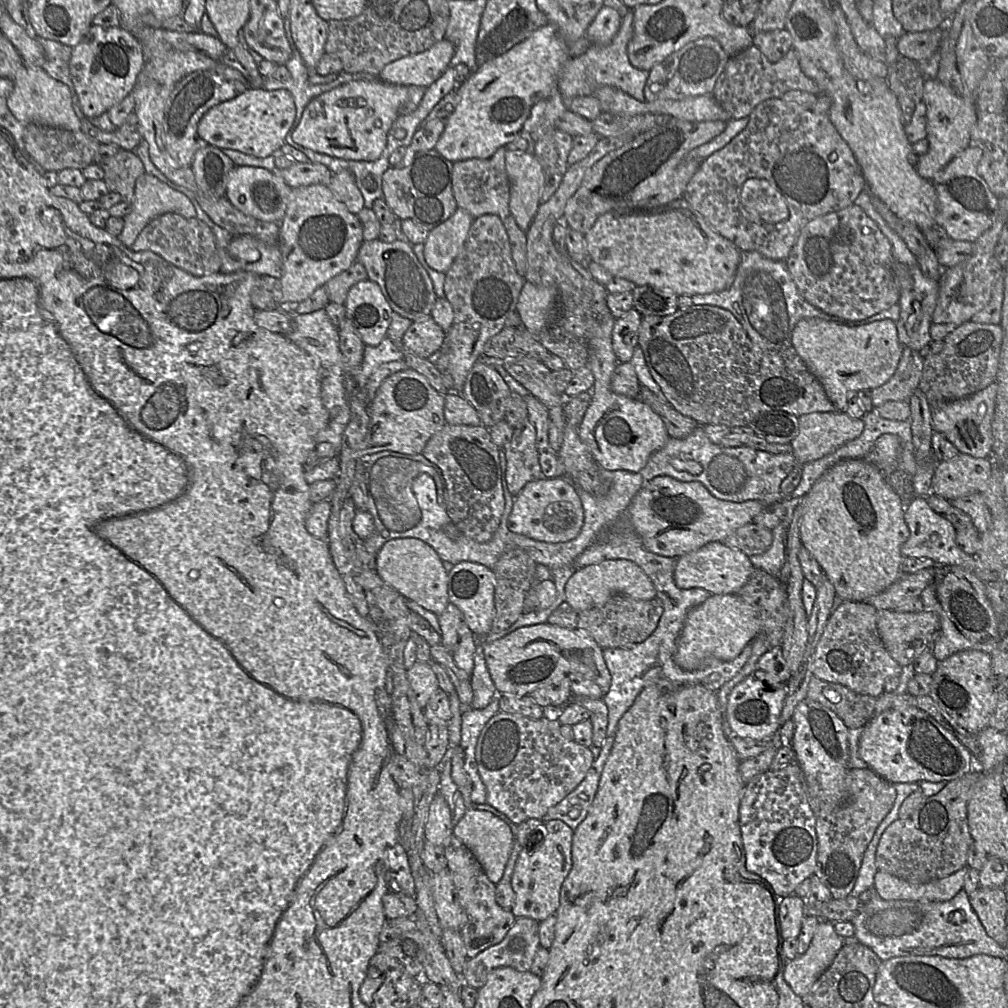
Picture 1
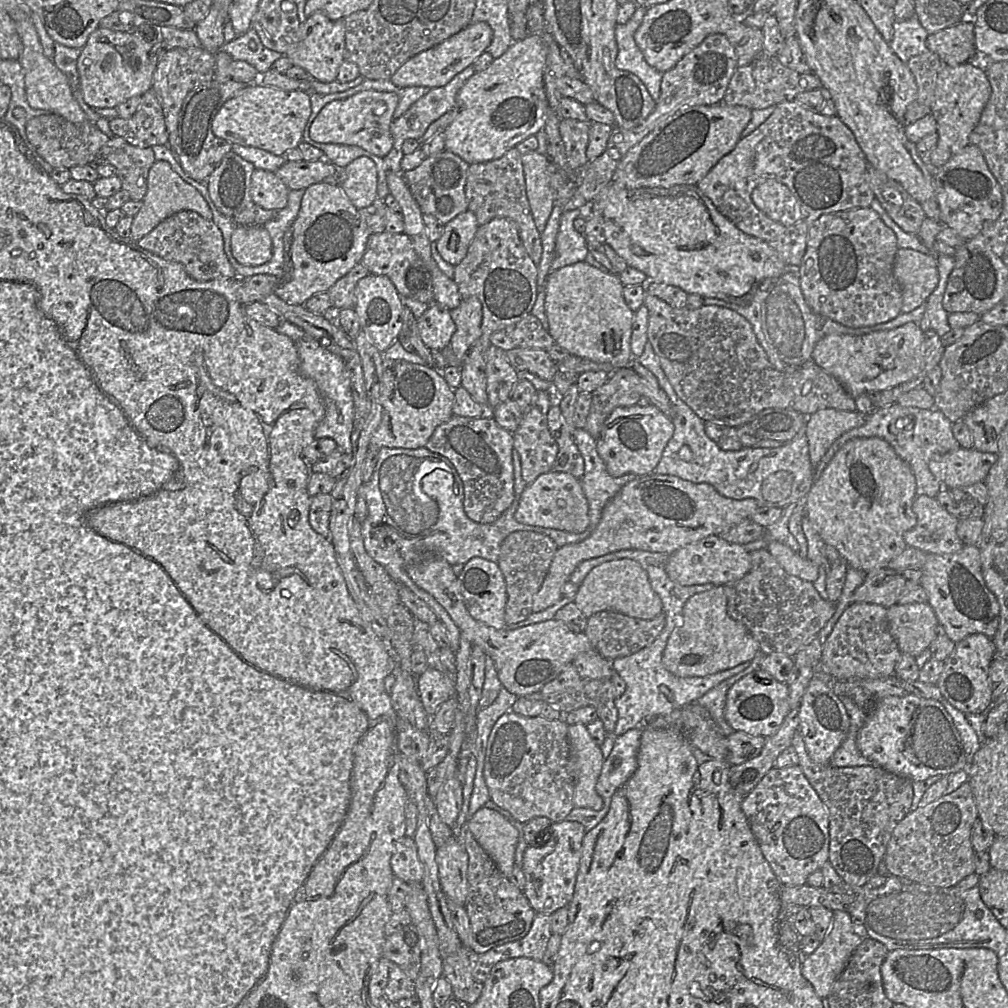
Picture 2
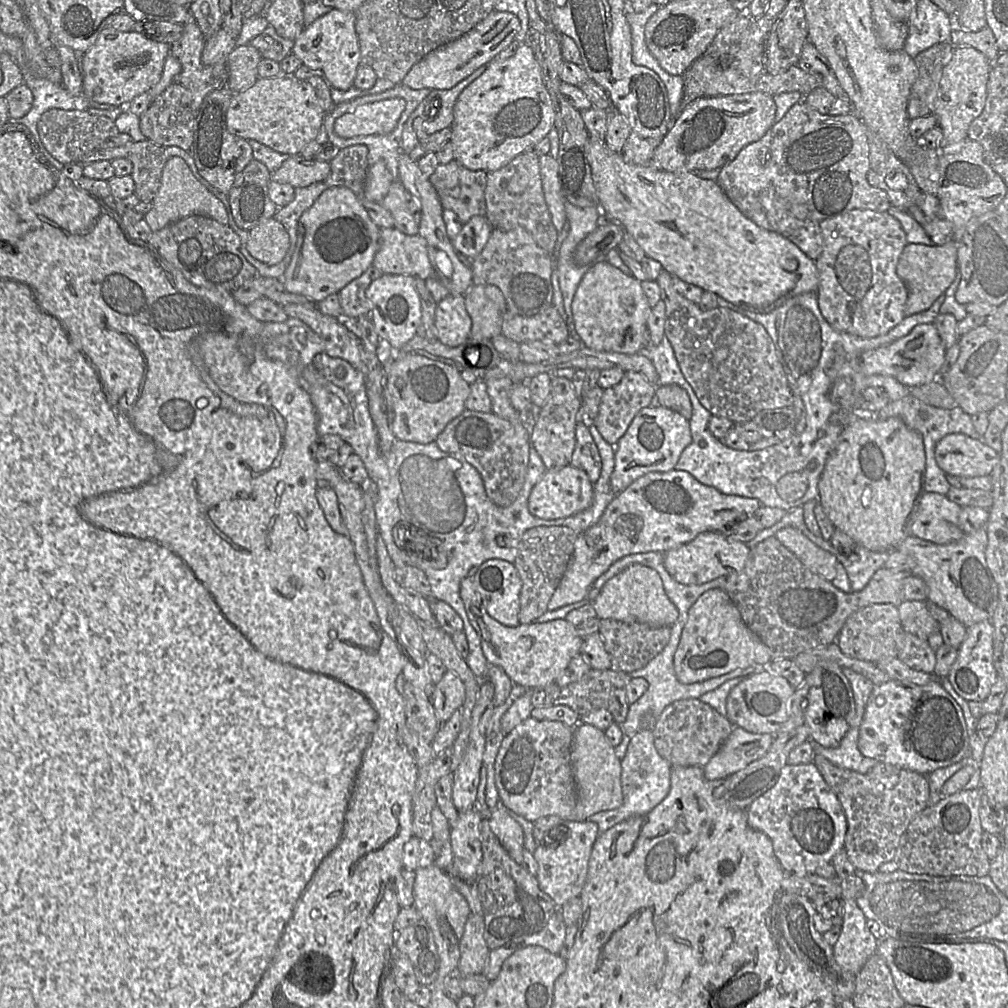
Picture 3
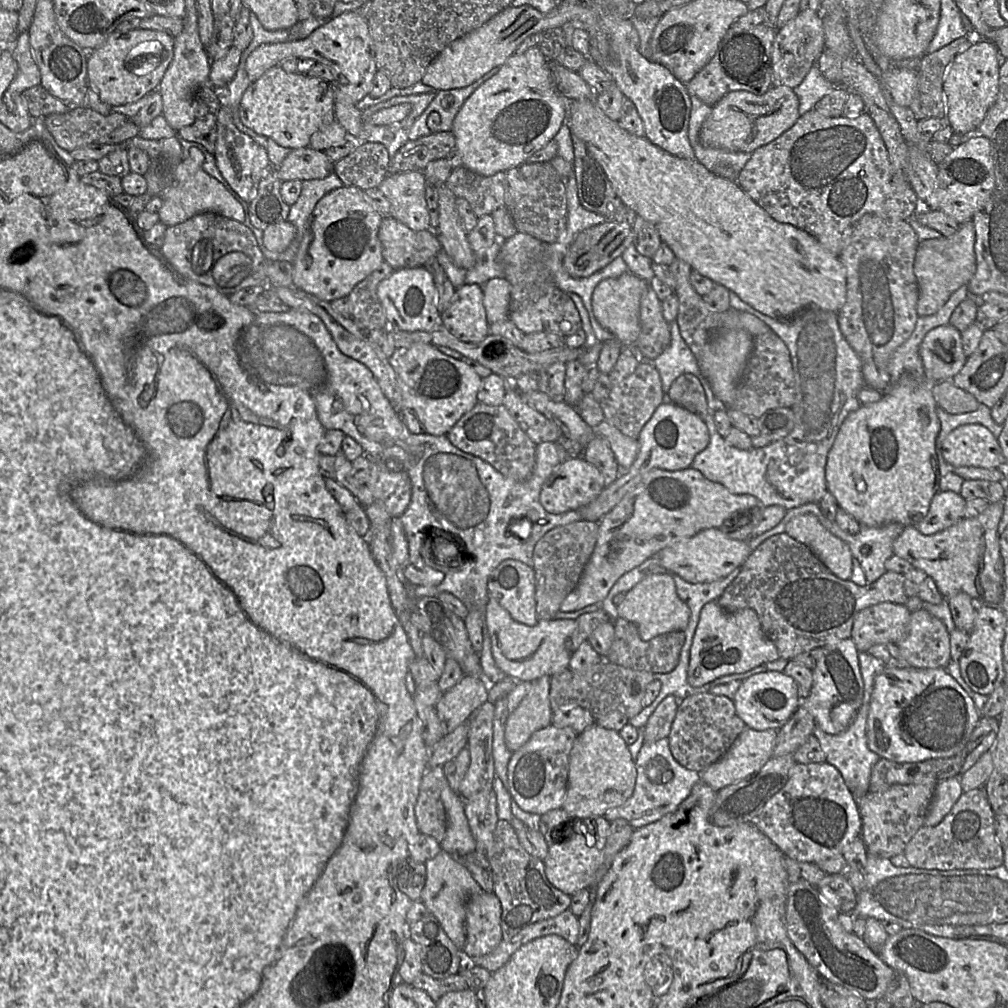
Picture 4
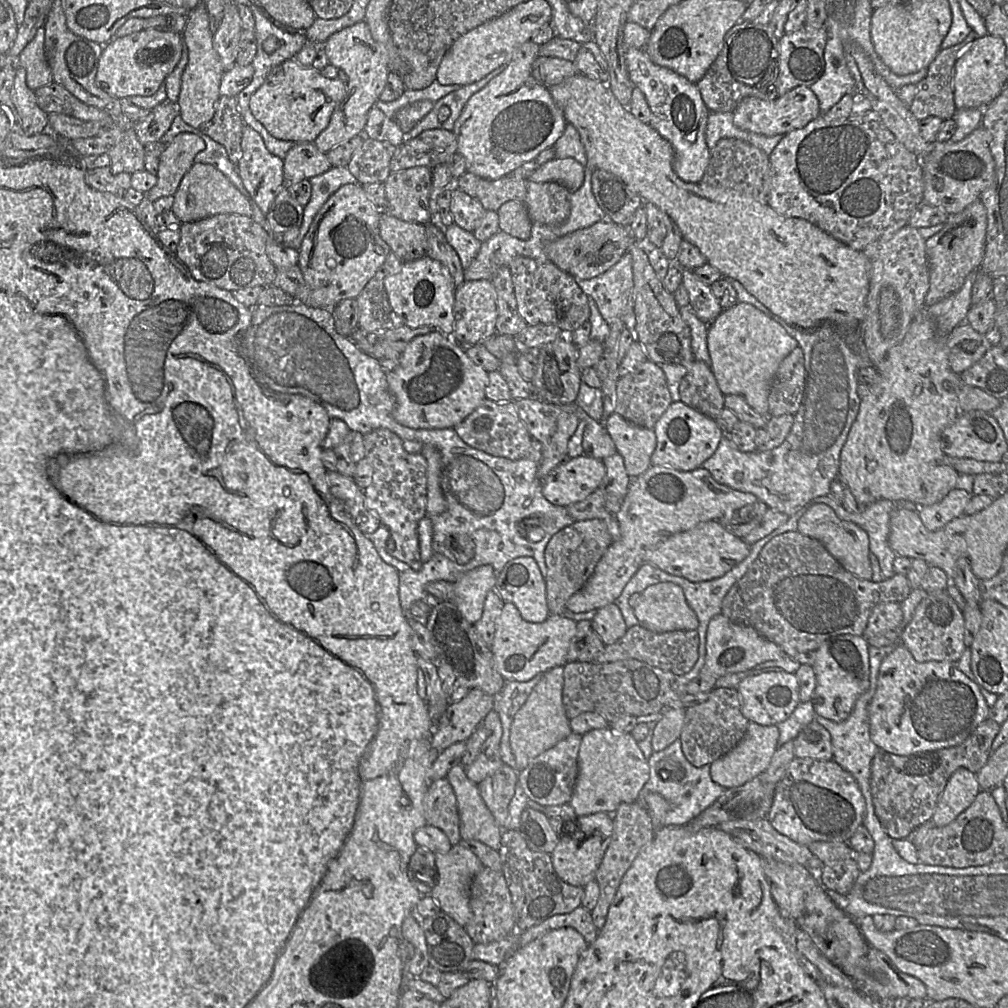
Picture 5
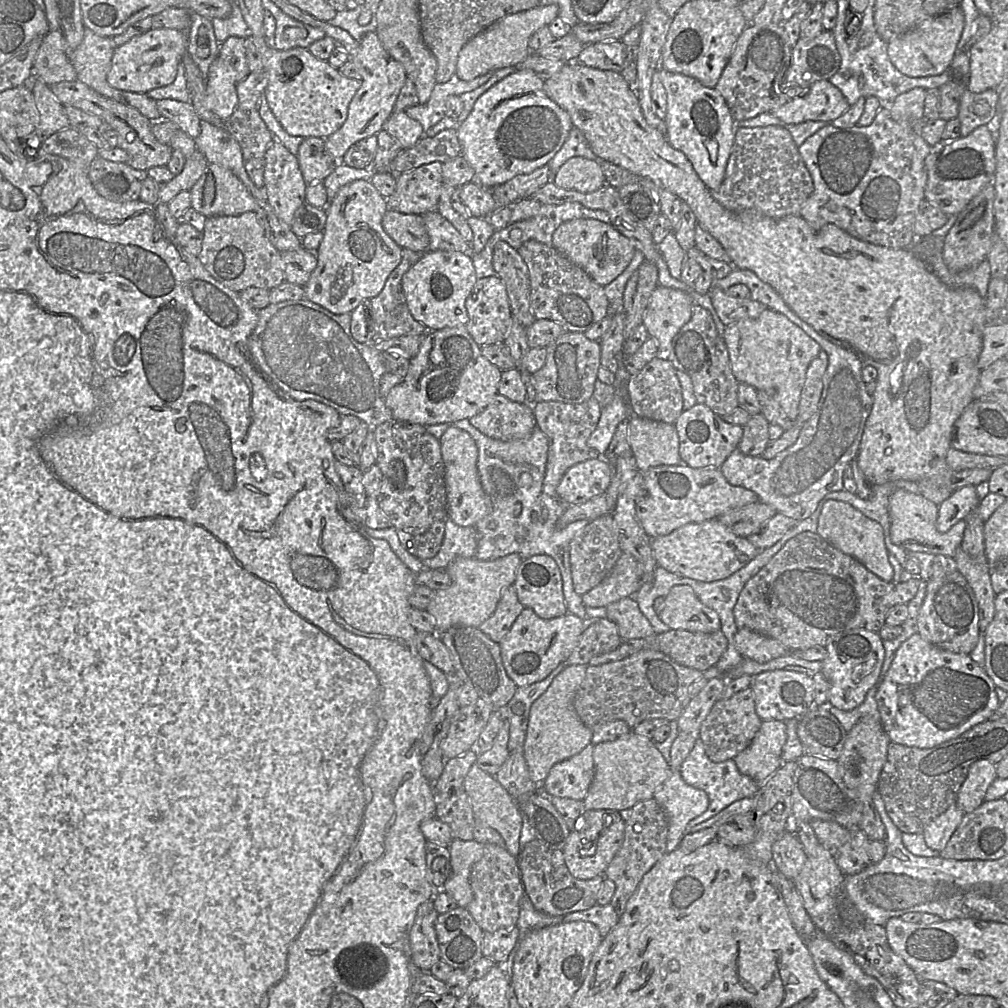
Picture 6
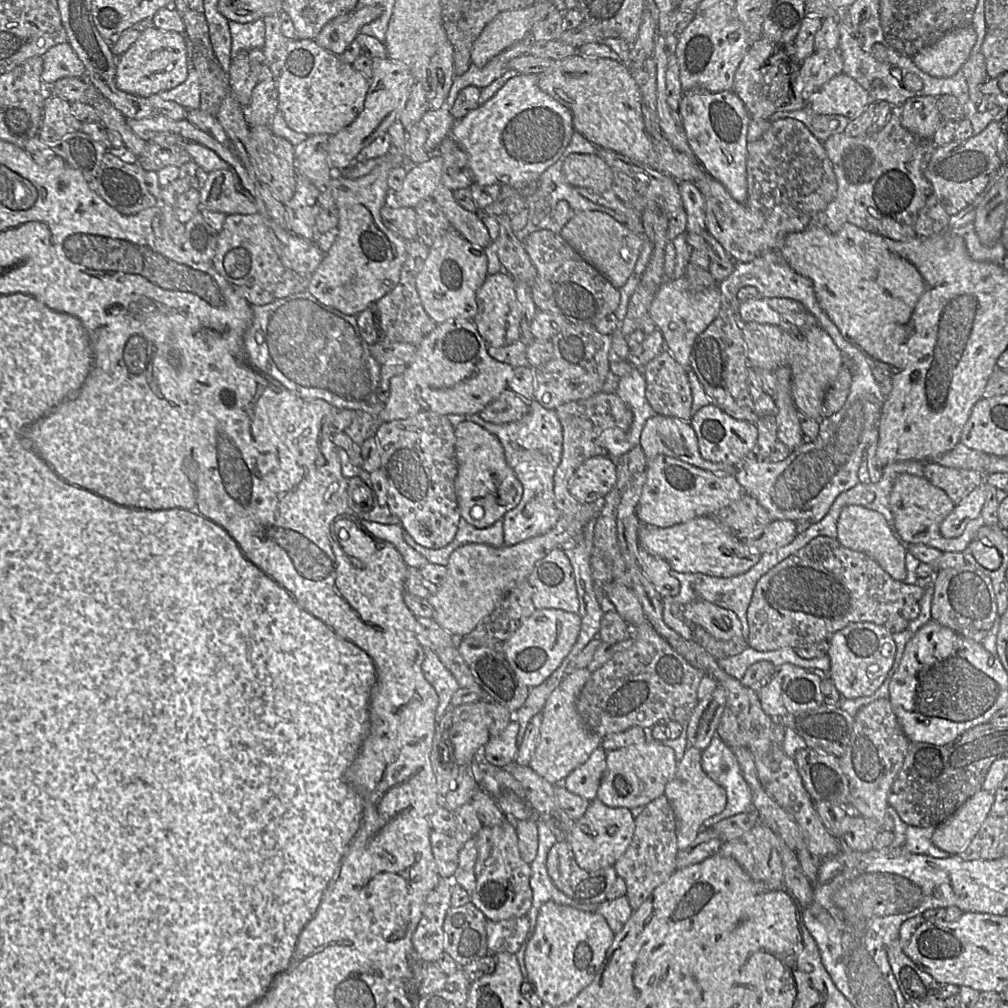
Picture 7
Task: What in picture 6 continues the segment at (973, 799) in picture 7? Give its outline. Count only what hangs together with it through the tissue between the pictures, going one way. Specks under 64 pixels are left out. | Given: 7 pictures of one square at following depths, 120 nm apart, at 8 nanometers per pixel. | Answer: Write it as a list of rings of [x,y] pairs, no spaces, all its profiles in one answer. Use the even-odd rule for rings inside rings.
[[[953,805],[934,819],[923,831],[927,846],[933,850],[942,851],[960,825],[965,814],[967,813]]]

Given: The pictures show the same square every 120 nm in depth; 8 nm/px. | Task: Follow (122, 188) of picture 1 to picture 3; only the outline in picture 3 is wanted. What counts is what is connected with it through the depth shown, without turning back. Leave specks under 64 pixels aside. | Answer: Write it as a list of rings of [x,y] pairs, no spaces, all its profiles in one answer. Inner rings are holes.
[[[131,140],[125,145],[94,150],[79,159],[79,163],[87,164],[94,161],[116,158],[127,158],[133,168],[131,177],[135,183],[134,194],[140,201],[152,202],[161,185],[163,168],[170,156],[165,154],[163,146],[150,140]]]

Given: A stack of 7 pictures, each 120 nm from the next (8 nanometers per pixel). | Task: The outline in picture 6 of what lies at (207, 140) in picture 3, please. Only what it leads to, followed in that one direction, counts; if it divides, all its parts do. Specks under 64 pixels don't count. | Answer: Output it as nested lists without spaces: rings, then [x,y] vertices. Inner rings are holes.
[[[274,139],[265,154],[264,192],[281,222],[290,226],[295,211],[306,202],[308,184],[296,155]]]

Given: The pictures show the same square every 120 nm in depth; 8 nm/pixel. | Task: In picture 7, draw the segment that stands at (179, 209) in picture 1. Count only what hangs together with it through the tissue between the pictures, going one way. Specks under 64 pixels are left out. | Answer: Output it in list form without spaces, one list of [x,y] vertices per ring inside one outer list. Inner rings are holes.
[[[228,170],[205,174],[198,189],[201,209],[227,215],[258,213],[255,202],[237,190],[234,176]]]

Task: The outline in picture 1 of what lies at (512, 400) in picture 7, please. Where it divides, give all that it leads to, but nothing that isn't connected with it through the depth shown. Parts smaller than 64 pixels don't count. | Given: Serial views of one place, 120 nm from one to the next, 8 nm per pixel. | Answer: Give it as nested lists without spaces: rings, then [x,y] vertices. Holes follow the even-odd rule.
[[[446,425],[440,431],[438,431],[425,445],[422,455],[434,464],[437,469],[439,470],[443,484],[444,484],[444,505],[447,511],[448,516],[451,519],[451,523],[458,529],[458,531],[463,534],[464,536],[475,540],[479,543],[485,543],[491,540],[495,531],[497,530],[499,523],[501,521],[501,517],[503,515],[505,509],[505,490],[506,484],[504,480],[504,471],[505,471],[505,458],[504,458],[504,451],[496,446],[492,440],[490,435],[490,429],[486,428],[483,425],[478,426],[467,426],[467,425]]]

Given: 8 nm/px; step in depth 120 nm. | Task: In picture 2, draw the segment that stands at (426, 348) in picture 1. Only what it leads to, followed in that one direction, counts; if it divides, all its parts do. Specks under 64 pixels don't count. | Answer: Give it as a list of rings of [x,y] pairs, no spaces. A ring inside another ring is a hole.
[[[432,303],[417,321],[419,336],[432,352],[442,352],[455,332],[455,323],[450,311],[437,303]]]

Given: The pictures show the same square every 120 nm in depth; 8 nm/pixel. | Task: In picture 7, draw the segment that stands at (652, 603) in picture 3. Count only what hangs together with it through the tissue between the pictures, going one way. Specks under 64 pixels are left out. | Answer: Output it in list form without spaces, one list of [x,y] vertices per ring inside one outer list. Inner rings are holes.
[[[702,599],[684,605],[682,617],[691,625],[702,627],[719,640],[727,641],[735,637],[744,637],[744,627],[733,611]]]

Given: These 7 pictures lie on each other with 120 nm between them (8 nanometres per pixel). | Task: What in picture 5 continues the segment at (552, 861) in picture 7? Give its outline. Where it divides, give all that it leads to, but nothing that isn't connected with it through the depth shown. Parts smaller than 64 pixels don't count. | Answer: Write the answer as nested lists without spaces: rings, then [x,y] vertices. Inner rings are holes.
[[[504,829],[500,854],[501,871],[514,906],[517,931],[524,931],[551,916],[566,914],[581,906],[584,888],[560,879],[553,868],[551,854],[532,850],[519,830]]]

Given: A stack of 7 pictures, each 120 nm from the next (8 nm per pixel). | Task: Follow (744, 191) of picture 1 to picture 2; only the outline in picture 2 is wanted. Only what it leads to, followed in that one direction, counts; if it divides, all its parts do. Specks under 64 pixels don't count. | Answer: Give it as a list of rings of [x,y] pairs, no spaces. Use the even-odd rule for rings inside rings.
[[[766,180],[754,188],[751,199],[769,219],[793,224],[801,219],[801,206],[789,188],[775,180]]]

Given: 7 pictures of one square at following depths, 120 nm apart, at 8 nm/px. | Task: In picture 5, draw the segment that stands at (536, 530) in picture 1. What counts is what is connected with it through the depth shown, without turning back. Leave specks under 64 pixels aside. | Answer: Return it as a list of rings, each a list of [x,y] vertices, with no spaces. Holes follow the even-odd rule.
[[[581,455],[553,469],[543,481],[542,493],[553,505],[566,508],[599,489],[605,475],[602,460]]]

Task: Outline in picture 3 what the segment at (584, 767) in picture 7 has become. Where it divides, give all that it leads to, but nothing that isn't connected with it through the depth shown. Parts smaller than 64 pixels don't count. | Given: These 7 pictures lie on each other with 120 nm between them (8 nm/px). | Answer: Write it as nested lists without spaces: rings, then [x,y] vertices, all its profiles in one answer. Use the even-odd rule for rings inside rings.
[[[531,717],[506,734],[494,766],[495,784],[503,805],[531,822],[548,815],[557,815],[564,821],[576,820],[576,789],[570,759],[572,741],[572,727]]]

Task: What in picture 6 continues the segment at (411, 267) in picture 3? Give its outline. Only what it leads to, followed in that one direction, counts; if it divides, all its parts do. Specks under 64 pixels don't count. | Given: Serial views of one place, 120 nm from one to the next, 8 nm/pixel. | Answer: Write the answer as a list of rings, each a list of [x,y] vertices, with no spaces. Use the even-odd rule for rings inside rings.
[[[387,210],[382,218],[387,235],[402,249],[428,252],[429,237],[422,216]]]

